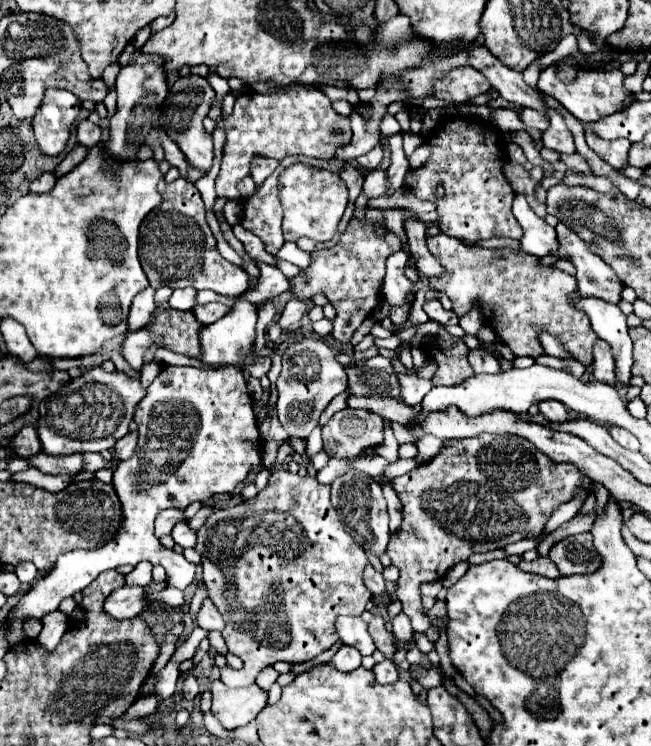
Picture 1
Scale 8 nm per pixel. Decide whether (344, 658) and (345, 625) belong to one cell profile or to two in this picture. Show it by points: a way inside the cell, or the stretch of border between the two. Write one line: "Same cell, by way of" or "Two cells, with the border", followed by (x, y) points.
Two cells, with the border (343, 645), (353, 646), (354, 648), (357, 648), (363, 657)

